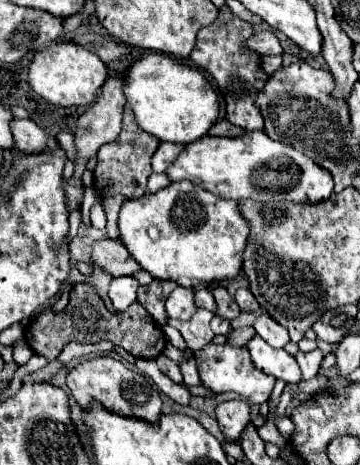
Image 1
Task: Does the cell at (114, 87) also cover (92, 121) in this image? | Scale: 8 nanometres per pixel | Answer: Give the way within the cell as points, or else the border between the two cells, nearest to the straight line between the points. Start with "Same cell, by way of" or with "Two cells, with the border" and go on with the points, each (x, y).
Same cell, by way of (106, 108)

